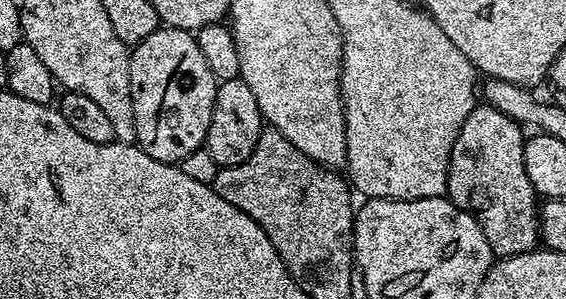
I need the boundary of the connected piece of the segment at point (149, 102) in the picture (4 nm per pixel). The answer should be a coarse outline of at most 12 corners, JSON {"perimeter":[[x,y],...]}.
{"perimeter":[[196,36],[130,48],[135,143],[179,164],[207,142],[217,80]]}

